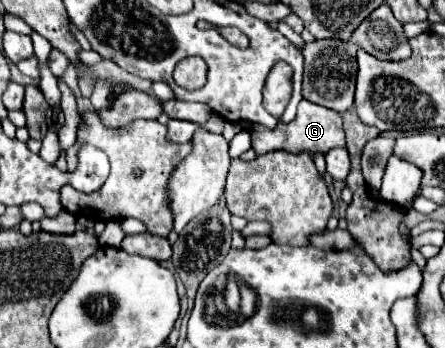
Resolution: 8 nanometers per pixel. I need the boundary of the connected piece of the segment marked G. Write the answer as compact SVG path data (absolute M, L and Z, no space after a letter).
M301 100L293 122L277 126L275 130L267 130L265 126L255 126L251 136L253 136L253 148L257 154L265 154L271 150L285 150L291 154L309 152L311 158L315 158L317 154L325 154L331 148L345 146L345 132L341 126L341 114L335 110L329 110L325 106L319 106L319 104L311 104L307 100Z

